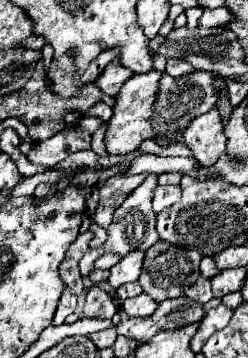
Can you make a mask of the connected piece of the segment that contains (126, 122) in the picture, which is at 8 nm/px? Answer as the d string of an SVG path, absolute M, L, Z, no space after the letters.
M153 69L149 73L133 75L123 83L119 95L115 97L113 117L109 119L109 129L105 135L105 147L107 147L109 155L133 153L141 147L141 143L145 139L153 139L161 147L169 145L169 139L165 139L153 131L153 115L155 115L155 99L159 95L159 79L161 79L161 73Z

